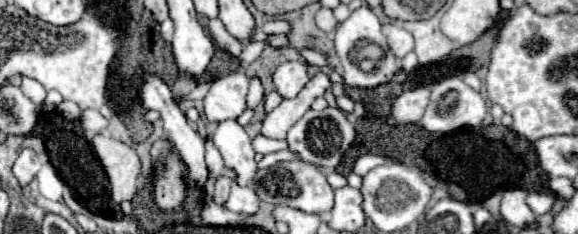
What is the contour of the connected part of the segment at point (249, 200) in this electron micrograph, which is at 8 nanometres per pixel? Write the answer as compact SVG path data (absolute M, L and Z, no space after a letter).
M232 182L230 186L230 198L226 202L226 208L232 212L240 212L240 214L254 214L258 210L258 196L252 188L248 186L238 186L236 182Z

